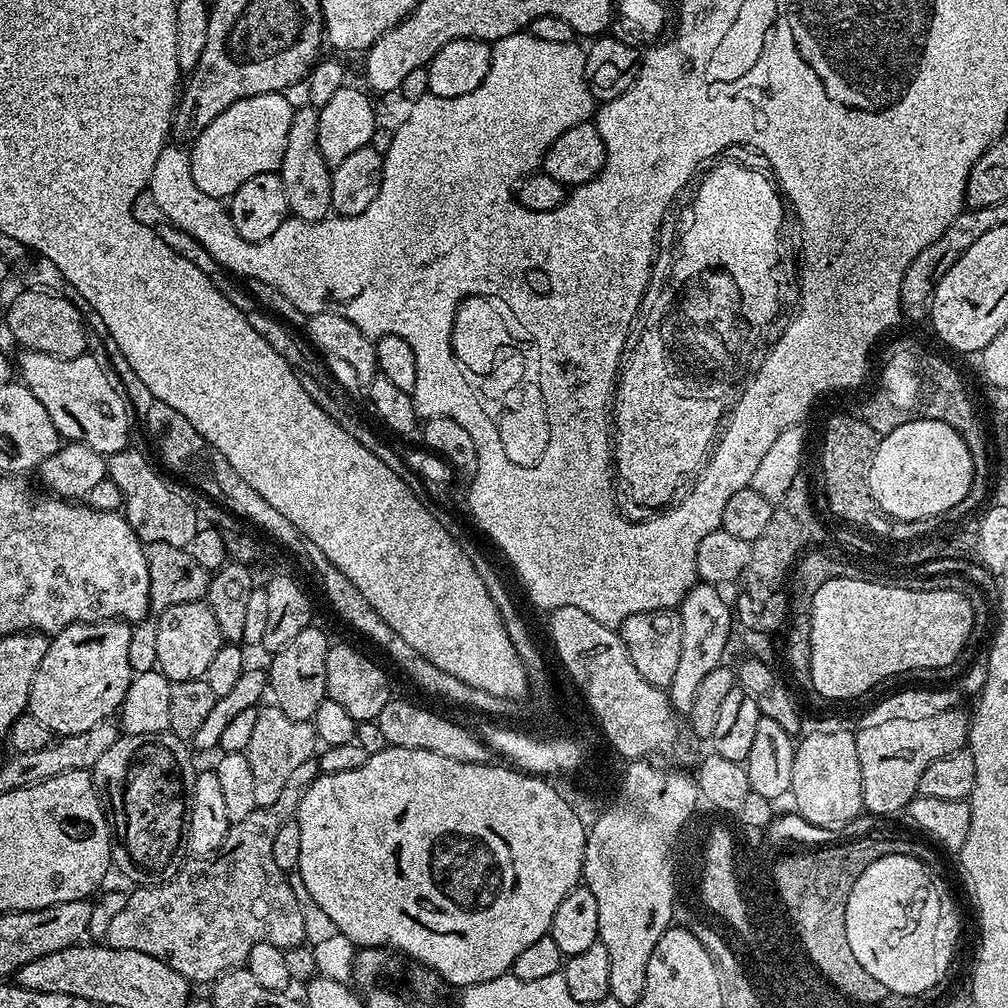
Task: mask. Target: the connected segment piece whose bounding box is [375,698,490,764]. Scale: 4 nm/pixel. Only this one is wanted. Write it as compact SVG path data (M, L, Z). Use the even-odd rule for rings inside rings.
M390 698L386 706L382 706L380 713L376 715L375 722L382 726L382 734L386 742L394 748L406 750L430 750L434 754L442 754L442 758L454 758L458 762L470 762L471 764L483 764L489 759L489 749L475 731L467 732L460 724L423 708L420 704L411 704L408 700L396 700Z

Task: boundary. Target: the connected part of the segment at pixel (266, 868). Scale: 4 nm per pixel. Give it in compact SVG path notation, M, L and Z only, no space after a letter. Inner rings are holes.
M319 759L302 762L302 766L290 773L290 779L274 806L256 808L248 817L242 818L242 822L232 825L222 846L211 856L189 859L173 880L133 887L136 889L128 892L126 906L122 906L106 930L103 939L107 947L142 950L142 954L150 954L150 958L166 962L166 966L178 970L178 974L197 985L207 985L230 970L245 967L250 950L254 950L258 942L270 942L270 946L285 950L301 947L305 943L308 924L304 921L304 908L288 881L291 879L278 866L278 862L274 862L274 838L278 830L282 830L282 826L295 817L306 790L310 790L319 775Z

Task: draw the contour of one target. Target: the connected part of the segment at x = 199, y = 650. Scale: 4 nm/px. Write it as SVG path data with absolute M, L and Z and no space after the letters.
M195 600L170 606L159 613L160 620L154 624L154 664L167 680L186 682L203 680L206 670L210 670L210 661L218 654L222 637L218 622L209 610L207 603Z

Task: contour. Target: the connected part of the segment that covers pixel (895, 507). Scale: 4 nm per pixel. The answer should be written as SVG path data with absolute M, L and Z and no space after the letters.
M908 418L892 432L883 433L870 466L869 488L878 506L895 519L914 520L931 515L940 518L944 516L943 512L958 507L967 498L968 491L973 491L972 478L970 450L956 431L942 422Z

